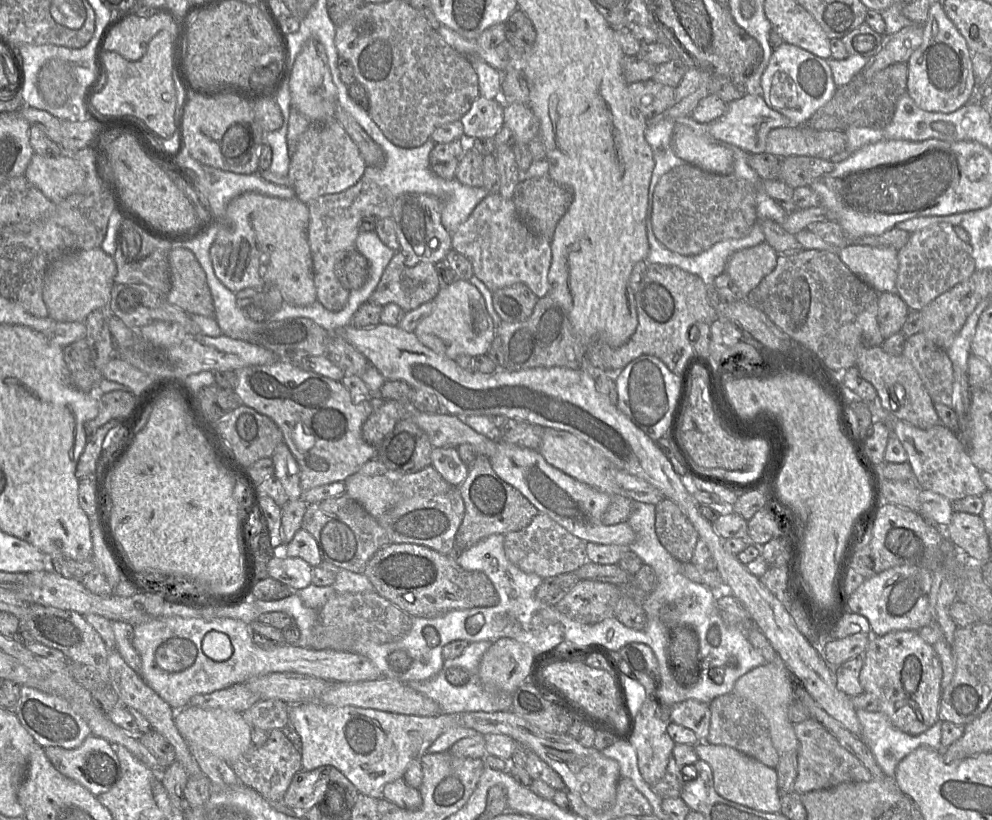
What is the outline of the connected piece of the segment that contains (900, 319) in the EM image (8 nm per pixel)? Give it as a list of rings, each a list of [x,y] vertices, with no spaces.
[[[896,292],[879,293],[878,325],[884,339],[901,331],[909,311]]]

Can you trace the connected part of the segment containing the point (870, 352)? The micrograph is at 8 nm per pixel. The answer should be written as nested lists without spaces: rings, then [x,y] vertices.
[[[881,346],[863,348],[857,357],[855,366],[861,376],[874,386],[879,403],[892,416],[892,419],[905,421],[920,429],[929,429],[941,424],[935,412],[934,403],[917,371],[903,354],[890,355]]]

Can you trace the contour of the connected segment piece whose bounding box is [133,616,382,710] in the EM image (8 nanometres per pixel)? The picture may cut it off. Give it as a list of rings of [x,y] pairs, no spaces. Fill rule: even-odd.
[[[230,617],[154,618],[134,626],[133,645],[141,659],[140,676],[174,710],[186,707],[195,695],[209,694],[271,673],[299,673],[337,683],[357,683],[382,678],[378,668],[368,658],[354,653],[313,650],[285,644],[263,649],[253,642],[246,623]],[[210,631],[220,631],[230,638],[233,654],[228,660],[216,662],[204,654],[202,640]]]

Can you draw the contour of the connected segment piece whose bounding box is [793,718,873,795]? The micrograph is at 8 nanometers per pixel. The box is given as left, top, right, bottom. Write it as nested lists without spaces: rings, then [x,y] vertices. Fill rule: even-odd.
[[[807,719],[793,724],[794,732],[799,741],[797,777],[793,791],[803,793],[828,789],[844,782],[868,782],[873,778],[870,771],[816,720]]]

